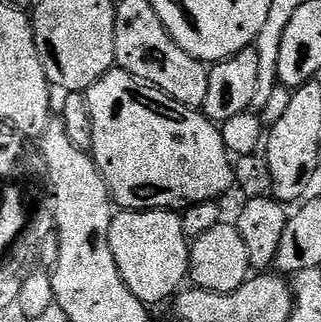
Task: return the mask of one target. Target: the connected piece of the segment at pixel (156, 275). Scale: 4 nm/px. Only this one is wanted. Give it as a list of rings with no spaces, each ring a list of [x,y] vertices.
[[[119,211],[110,223],[108,242],[112,246],[112,258],[116,258],[120,278],[124,278],[128,290],[136,294],[141,304],[155,306],[166,299],[167,303],[187,283],[190,244],[182,229],[182,217],[177,211]]]

